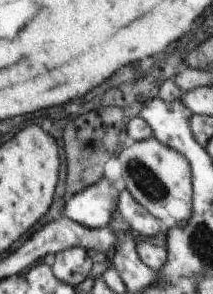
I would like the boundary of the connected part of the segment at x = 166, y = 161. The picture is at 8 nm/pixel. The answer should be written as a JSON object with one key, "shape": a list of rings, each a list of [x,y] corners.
{"shape":[[[151,136],[141,141],[127,142],[117,159],[122,167],[120,185],[149,214],[159,219],[165,231],[190,218],[193,213],[193,181],[190,161],[181,152]]]}

